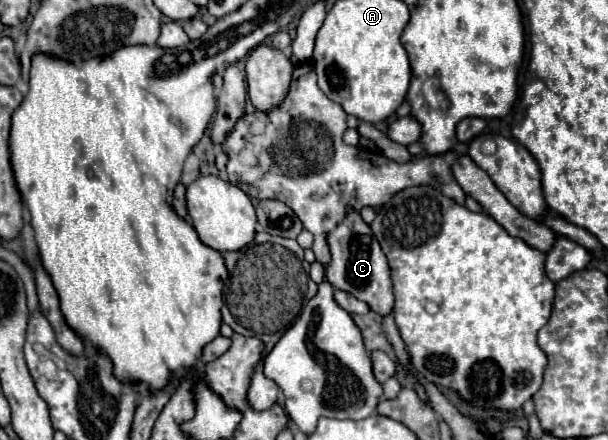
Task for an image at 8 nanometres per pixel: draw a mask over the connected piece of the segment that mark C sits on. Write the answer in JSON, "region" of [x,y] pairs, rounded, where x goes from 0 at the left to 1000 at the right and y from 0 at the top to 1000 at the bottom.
{"region":[[[589,482],[572,486],[543,532],[539,555],[546,573],[546,595],[536,609],[536,636],[582,677],[602,686],[612,709],[622,718],[638,718],[648,705],[648,668],[645,668],[645,636],[641,636],[641,609],[635,595],[635,582],[612,532],[609,514],[595,505]]]}

